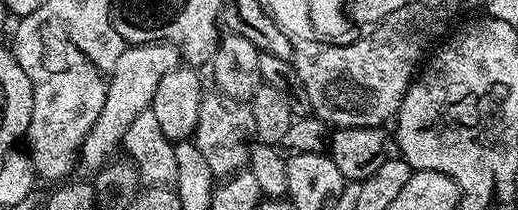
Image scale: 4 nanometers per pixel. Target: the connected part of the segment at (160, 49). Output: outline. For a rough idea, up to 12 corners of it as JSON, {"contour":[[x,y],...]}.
{"contour":[[166,43],[128,44],[111,72],[105,107],[85,135],[94,175],[120,152],[157,83],[180,68]]}

